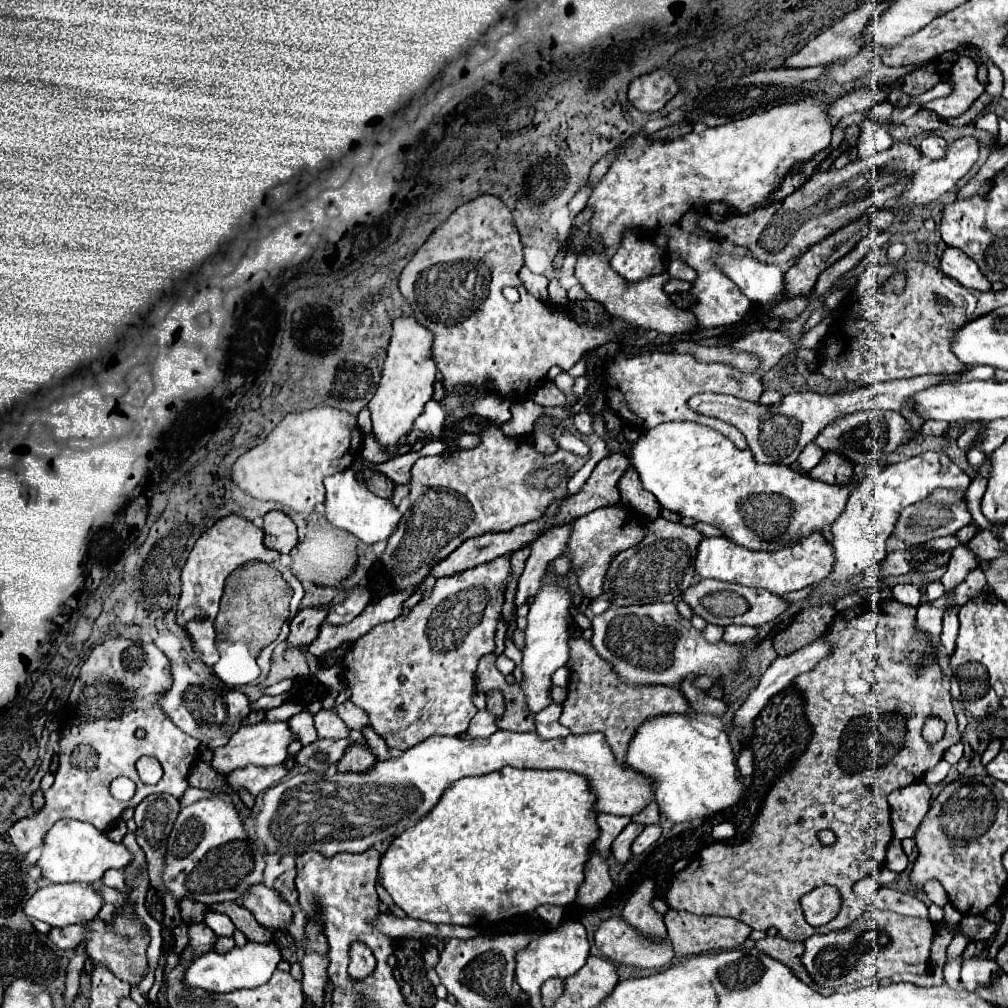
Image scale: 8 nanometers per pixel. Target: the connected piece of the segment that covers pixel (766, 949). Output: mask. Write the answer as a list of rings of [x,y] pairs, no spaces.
[[[765,936],[765,938],[761,938],[761,940],[757,940],[757,944],[755,944],[763,954],[767,954],[767,956],[771,956],[771,958],[775,958],[775,960],[779,960],[779,962],[783,962],[785,966],[789,966],[797,976],[799,976],[799,980],[803,980],[807,986],[817,986],[813,980],[811,980],[811,976],[807,974],[807,970],[803,968],[803,964],[799,962],[799,958],[801,958],[801,954],[803,954],[803,942],[791,942],[791,940],[785,940],[783,936]]]

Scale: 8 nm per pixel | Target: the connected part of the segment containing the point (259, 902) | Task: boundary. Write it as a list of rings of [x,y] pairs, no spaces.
[[[263,884],[253,886],[241,900],[241,906],[249,908],[255,914],[257,922],[271,930],[287,928],[289,920],[293,918],[293,908],[273,888],[267,888]]]

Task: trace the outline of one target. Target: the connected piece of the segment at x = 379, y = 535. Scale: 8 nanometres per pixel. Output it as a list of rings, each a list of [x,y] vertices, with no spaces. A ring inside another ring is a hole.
[[[351,468],[343,470],[339,474],[327,476],[325,478],[325,490],[327,490],[327,500],[325,500],[327,520],[333,522],[333,526],[337,526],[337,528],[343,528],[343,530],[355,534],[365,544],[375,544],[375,542],[387,540],[401,520],[397,506],[393,506],[385,498],[375,496],[363,484],[359,484],[355,480],[355,472]]]

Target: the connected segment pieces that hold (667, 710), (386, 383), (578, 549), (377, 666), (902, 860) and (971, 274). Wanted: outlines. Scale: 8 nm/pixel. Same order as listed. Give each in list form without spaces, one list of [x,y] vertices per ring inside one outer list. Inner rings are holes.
[[[569,638],[569,660],[567,668],[571,670],[569,696],[563,702],[561,724],[571,730],[571,734],[603,732],[607,744],[611,746],[615,758],[623,764],[627,742],[633,738],[635,728],[657,714],[687,714],[689,706],[679,688],[671,686],[623,686],[619,678],[611,672],[609,664],[595,652],[589,640]]]
[[[403,314],[393,322],[393,336],[387,350],[383,376],[375,396],[369,402],[373,436],[389,458],[397,456],[397,448],[405,442],[407,434],[413,430],[415,418],[423,414],[425,404],[433,398],[437,368],[431,356],[431,344],[433,344],[431,332],[423,328],[413,314]]]
[[[605,506],[597,508],[587,516],[577,518],[571,524],[571,536],[567,542],[567,548],[563,556],[571,560],[571,570],[577,572],[579,578],[579,588],[583,590],[583,596],[589,600],[597,600],[603,594],[603,580],[605,572],[611,564],[611,558],[615,554],[637,546],[641,538],[645,538],[645,524],[637,524],[637,518],[631,518],[623,506]]]
[[[501,556],[497,560],[479,564],[475,568],[463,570],[459,574],[453,574],[451,578],[441,578],[437,580],[433,592],[429,594],[429,598],[421,600],[415,608],[411,608],[411,612],[407,616],[401,616],[393,622],[385,622],[375,626],[371,632],[367,632],[361,636],[359,640],[355,640],[352,644],[351,652],[343,658],[343,666],[341,666],[341,678],[343,684],[351,690],[351,702],[359,708],[363,708],[369,714],[371,726],[373,730],[387,742],[387,746],[391,750],[407,750],[411,746],[417,746],[419,742],[425,742],[427,738],[439,734],[439,736],[461,736],[465,734],[465,730],[469,728],[471,718],[477,714],[477,708],[473,704],[473,690],[475,690],[475,670],[479,664],[479,658],[483,658],[485,654],[491,654],[495,650],[495,630],[497,630],[497,618],[501,614],[501,606],[503,606],[503,592],[505,592],[505,582],[509,578],[509,556]]]
[[[893,838],[891,844],[889,844],[889,850],[887,850],[885,866],[887,866],[889,870],[893,870],[893,872],[899,874],[899,872],[903,872],[903,870],[907,868],[907,864],[909,864],[909,860],[907,860],[903,848],[901,848],[901,840]]]
[[[947,248],[943,252],[941,270],[947,276],[955,278],[961,286],[967,286],[971,290],[979,290],[979,292],[991,290],[991,282],[981,274],[975,260],[971,260],[965,252],[961,252],[957,248]]]

